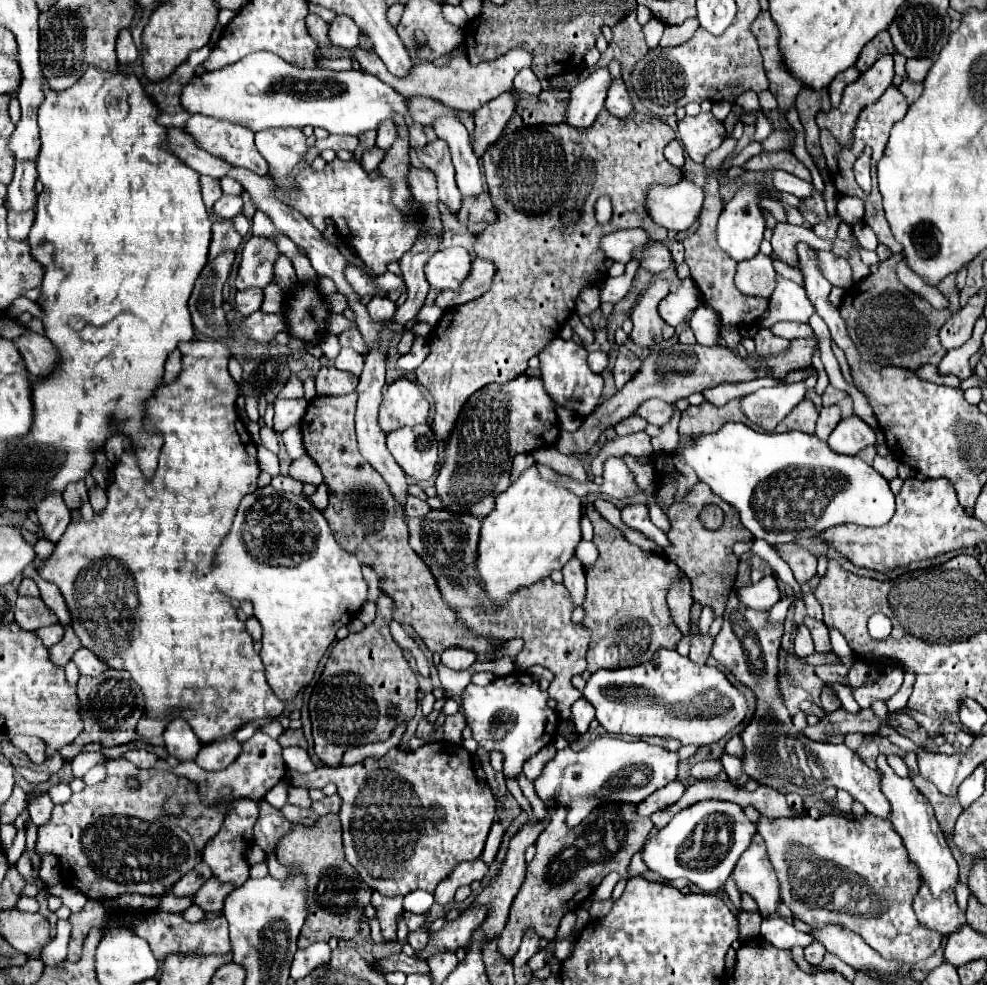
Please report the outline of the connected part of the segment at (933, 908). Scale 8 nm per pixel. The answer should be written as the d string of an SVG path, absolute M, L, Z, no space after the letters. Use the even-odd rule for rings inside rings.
M921 884L919 894L913 900L913 910L921 926L935 930L943 936L953 934L965 922L965 914L961 914L961 910L957 908L953 892L945 892L939 898L933 898L925 884Z

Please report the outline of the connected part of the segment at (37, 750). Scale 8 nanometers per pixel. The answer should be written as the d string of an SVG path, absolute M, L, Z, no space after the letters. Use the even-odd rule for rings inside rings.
M17 734L11 738L13 746L17 746L19 750L23 750L33 762L43 762L45 760L45 746L43 746L43 740L41 738L27 738L23 734Z

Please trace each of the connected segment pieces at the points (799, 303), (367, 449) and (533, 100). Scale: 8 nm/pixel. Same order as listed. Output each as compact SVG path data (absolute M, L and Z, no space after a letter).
M777 276L775 292L769 300L769 308L761 318L761 326L769 328L775 322L791 320L791 322L809 322L809 316L815 312L811 300L807 298L803 286Z
M383 328L383 334L379 336L379 342L375 342L375 346L369 350L369 354L365 356L365 370L359 378L359 384L355 388L357 392L357 442L359 442L359 452L363 454L363 458L383 476L383 480L389 484L391 494L395 496L395 500L405 506L407 500L407 476L403 474L401 466L395 462L395 458L391 458L387 446L385 446L385 436L377 424L377 408L381 404L381 388L385 386L385 358L383 358L383 346L391 346L397 338L397 332L393 332L391 328Z
M543 90L539 96L529 96L521 94L517 110L513 118L509 120L505 132L517 130L519 126L527 124L559 124L565 122L565 110L567 110L567 98L569 92L553 92L553 90Z

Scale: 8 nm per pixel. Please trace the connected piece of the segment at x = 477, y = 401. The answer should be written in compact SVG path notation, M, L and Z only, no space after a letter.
M525 376L507 384L489 384L465 404L445 446L445 460L435 482L445 510L469 512L485 518L495 508L497 494L509 488L509 470L515 454L553 446L559 436L555 404L543 390L541 378Z

